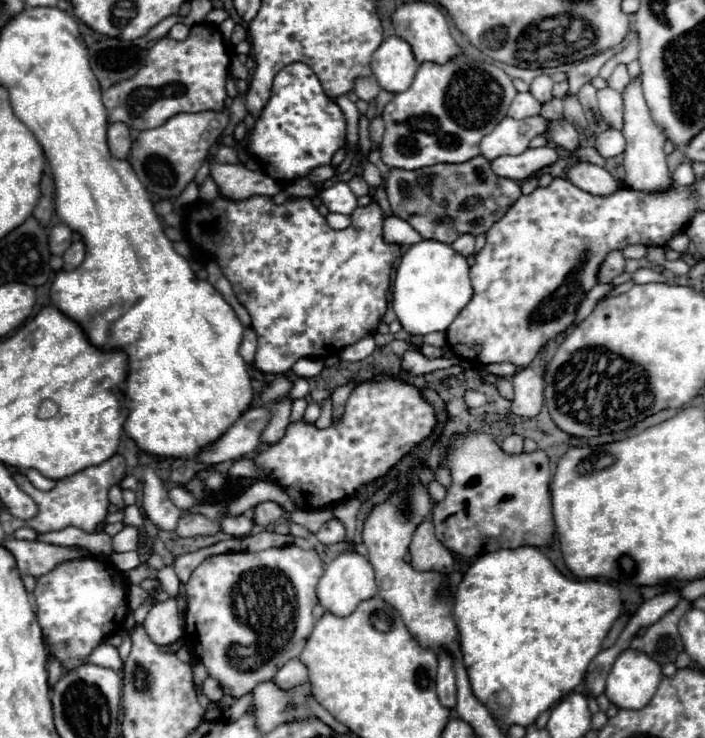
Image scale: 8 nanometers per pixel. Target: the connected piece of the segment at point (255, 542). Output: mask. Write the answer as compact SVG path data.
M261 531L253 537L245 537L243 539L243 549L245 551L263 551L263 549L269 549L269 547L281 547L281 545L287 545L291 543L291 539L287 535L281 535L281 533L271 533L271 531Z

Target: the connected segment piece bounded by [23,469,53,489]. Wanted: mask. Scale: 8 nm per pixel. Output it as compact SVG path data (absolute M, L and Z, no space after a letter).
M27 469L27 471L23 471L23 473L25 473L25 477L27 477L37 489L51 489L51 487L53 487L53 479L43 477L37 469Z

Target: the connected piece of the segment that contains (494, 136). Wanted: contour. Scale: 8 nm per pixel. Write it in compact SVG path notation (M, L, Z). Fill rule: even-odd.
M505 117L489 135L485 135L481 139L481 155L485 159L495 159L495 157L501 157L501 155L517 155L517 153L523 153L527 147L529 147L529 141L537 135L541 135L543 131L547 129L547 123L543 117L529 117L529 119L511 119L511 117Z

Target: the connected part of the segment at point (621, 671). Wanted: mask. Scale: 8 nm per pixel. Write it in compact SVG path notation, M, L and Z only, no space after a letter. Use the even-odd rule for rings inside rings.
M625 649L613 663L605 695L619 709L643 709L661 681L661 667L647 653Z

